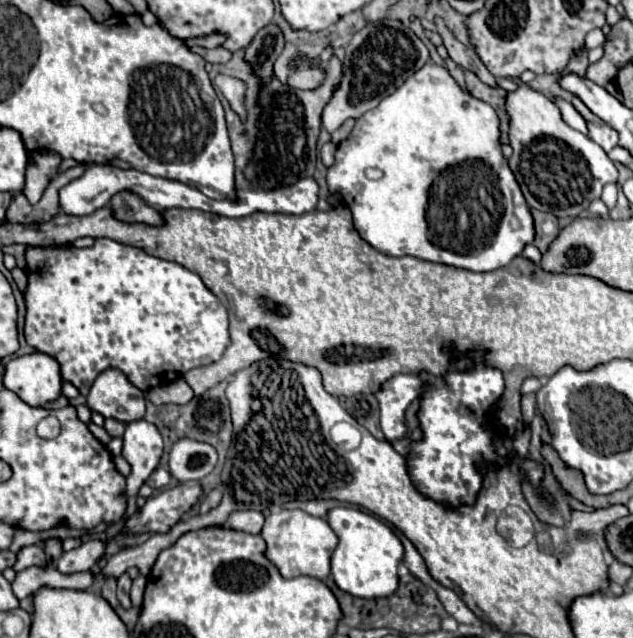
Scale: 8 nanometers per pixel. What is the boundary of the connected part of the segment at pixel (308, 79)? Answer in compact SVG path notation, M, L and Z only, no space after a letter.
M306 68L304 70L294 70L290 76L288 76L288 86L292 88L302 88L302 90L310 90L310 88L316 88L320 82L322 82L324 74L322 70L314 70L314 68Z

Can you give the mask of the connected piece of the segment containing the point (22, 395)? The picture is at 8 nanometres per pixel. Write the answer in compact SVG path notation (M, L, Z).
M40 352L12 358L4 368L2 382L28 406L44 406L56 400L62 390L60 366L56 366L54 358Z

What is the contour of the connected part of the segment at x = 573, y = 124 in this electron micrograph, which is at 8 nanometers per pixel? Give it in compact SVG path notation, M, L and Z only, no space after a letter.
M558 98L558 100L556 100L556 106L558 106L560 114L562 114L562 120L564 120L570 128L574 128L574 130L578 130L578 132L582 132L582 134L586 134L586 132L588 132L584 118L578 114L578 110L576 110L570 102L566 102L566 100Z

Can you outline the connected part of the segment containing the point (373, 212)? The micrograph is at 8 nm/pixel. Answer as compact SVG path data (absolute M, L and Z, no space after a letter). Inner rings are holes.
M428 62L428 66L424 66L424 68L420 68L416 74L412 74L412 78L408 78L408 82L404 82L392 96L388 96L388 98L384 98L380 104L378 104L378 108L374 108L374 110L370 110L368 114L364 114L362 118L358 118L356 120L356 124L354 124L354 128L352 128L352 132L348 134L348 138L346 140L342 140L340 144L338 144L338 148L336 148L336 160L334 160L334 164L328 168L328 172L326 172L326 182L328 182L328 190L332 192L332 194L340 194L340 198L344 200L344 204L350 208L350 212L352 212L352 216L354 216L354 228L358 230L358 234L372 246L372 248L376 248L378 252L382 252L382 254L390 254L390 256L414 256L414 258L420 258L420 260L428 260L428 262L438 262L438 264L448 264L448 266L456 266L456 268L466 268L466 270L472 270L472 272L490 272L490 270L496 270L496 268L502 268L502 266L506 266L512 258L516 258L522 250L524 250L524 246L526 244L530 244L532 240L534 240L534 222L532 222L532 214L530 214L530 210L528 210L528 206L526 206L526 202L524 202L524 196L522 196L522 192L520 192L520 186L518 186L518 182L514 180L514 174L512 174L512 170L510 170L510 166L508 166L508 160L502 156L502 146L500 146L500 120L498 120L498 114L494 112L494 108L492 106L488 106L486 102L482 102L482 100L478 100L478 98L474 98L472 94L468 94L468 92L464 92L456 82L454 82L454 78L448 74L448 70L446 68L442 68L442 66L438 66L438 64L434 64L434 62ZM364 170L382 170L382 178L368 178L368 176L364 176ZM496 176L498 176L498 186L500 186L500 192L502 192L502 206L504 206L504 214L500 212L500 206L498 206L498 202L496 202L496 196L494 194L498 194L498 186L496 186Z

